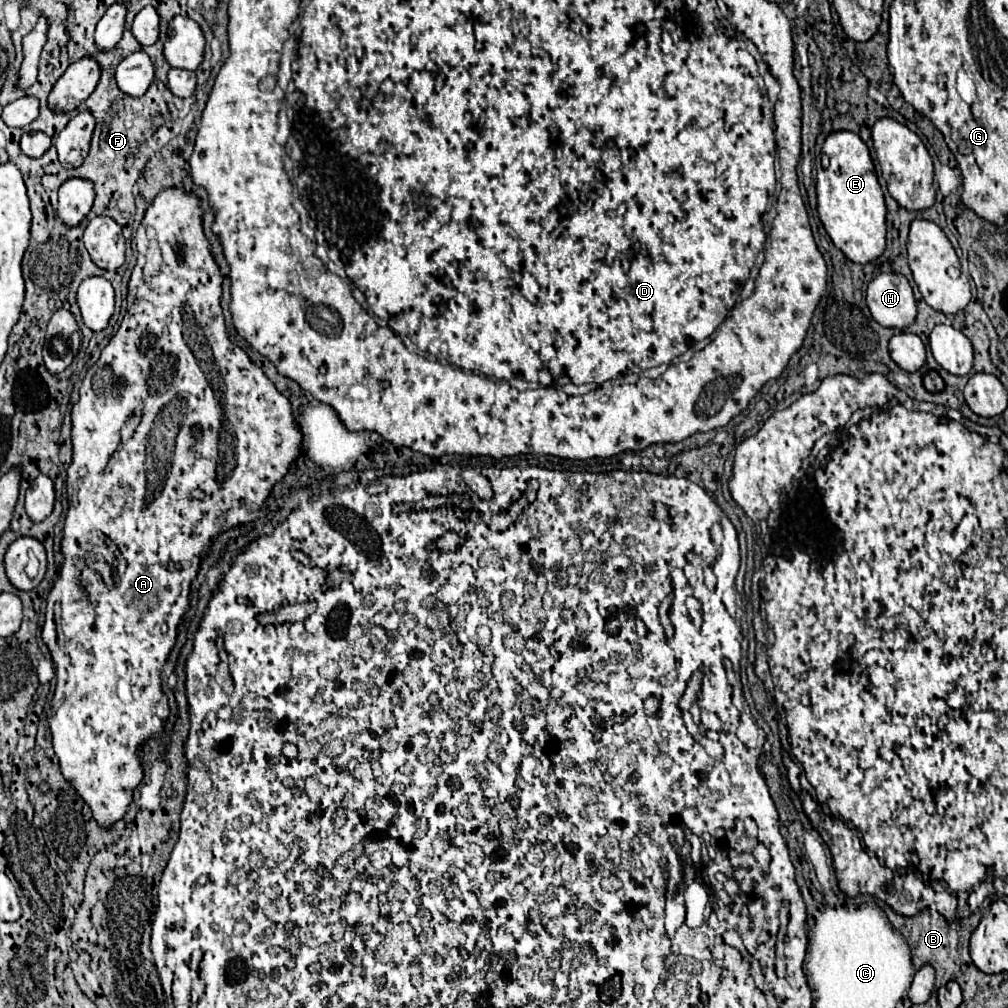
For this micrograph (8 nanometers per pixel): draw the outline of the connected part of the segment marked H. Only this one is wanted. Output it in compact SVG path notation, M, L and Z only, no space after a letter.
M879 274L869 282L867 306L873 318L887 328L907 328L917 314L917 302L903 274Z

